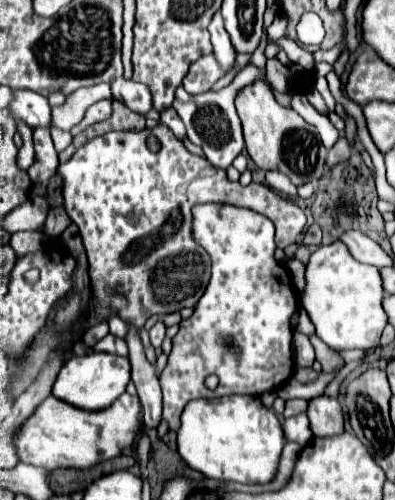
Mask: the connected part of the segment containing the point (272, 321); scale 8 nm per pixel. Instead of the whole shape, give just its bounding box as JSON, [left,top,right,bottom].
[160,204,298,430]

